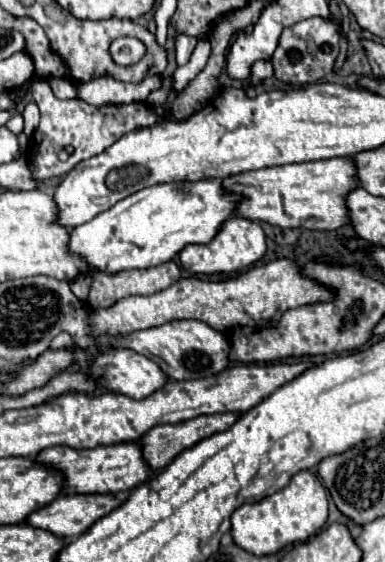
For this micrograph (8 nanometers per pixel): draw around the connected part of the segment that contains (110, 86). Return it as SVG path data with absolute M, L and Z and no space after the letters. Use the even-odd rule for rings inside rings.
M101 76L87 84L79 84L77 98L85 100L93 106L107 106L107 104L133 104L133 102L147 102L153 90L161 88L161 76L157 78L143 78L139 84L117 82L115 78Z

